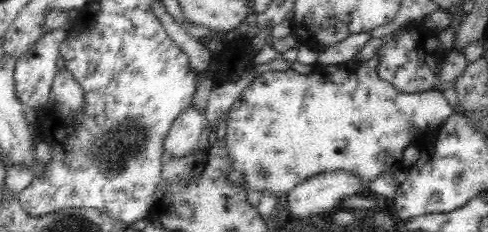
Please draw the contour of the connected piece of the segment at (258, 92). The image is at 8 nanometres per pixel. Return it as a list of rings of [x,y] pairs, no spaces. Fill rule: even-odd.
[[[353,59],[347,63],[327,66],[320,68],[316,66],[308,75],[301,75],[294,70],[289,69],[287,71],[267,71],[257,76],[249,86],[247,86],[240,96],[235,100],[235,103],[231,105],[228,110],[226,123],[226,135],[224,137],[225,148],[229,152],[232,161],[233,171],[240,171],[243,173],[243,187],[245,192],[248,190],[257,190],[259,193],[268,194],[274,193],[277,198],[285,197],[299,182],[305,181],[308,177],[319,175],[323,172],[335,172],[337,170],[347,170],[357,174],[359,180],[361,180],[361,192],[366,191],[369,188],[368,184],[374,180],[378,175],[387,175],[387,173],[394,173],[395,170],[401,167],[401,159],[403,157],[403,150],[408,145],[415,145],[418,139],[415,141],[411,137],[412,128],[418,127],[418,133],[420,135],[427,134],[429,130],[437,128],[442,124],[452,113],[461,113],[463,108],[456,105],[452,107],[439,90],[429,90],[417,93],[401,93],[394,88],[394,85],[383,81],[379,78],[378,72],[372,66],[372,64],[362,64],[355,62]]]

